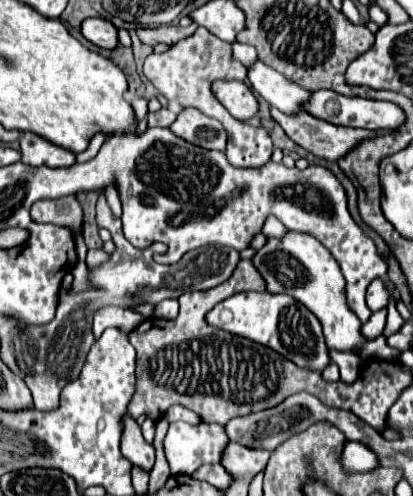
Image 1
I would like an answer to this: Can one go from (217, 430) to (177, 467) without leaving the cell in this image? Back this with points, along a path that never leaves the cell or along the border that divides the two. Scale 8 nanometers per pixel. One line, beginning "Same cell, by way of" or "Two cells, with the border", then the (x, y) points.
Same cell, by way of (209, 439), (186, 455)

